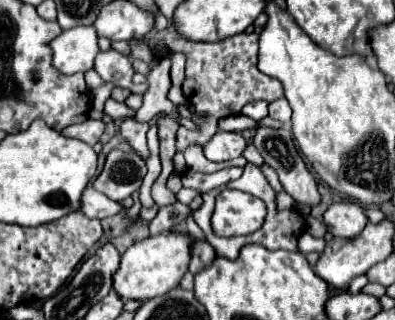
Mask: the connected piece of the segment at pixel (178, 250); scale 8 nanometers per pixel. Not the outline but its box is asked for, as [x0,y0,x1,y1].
[112,231,192,303]

